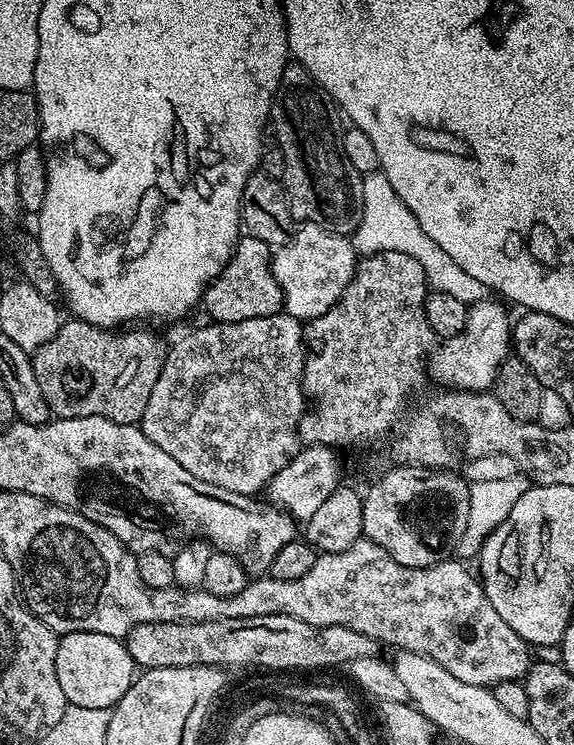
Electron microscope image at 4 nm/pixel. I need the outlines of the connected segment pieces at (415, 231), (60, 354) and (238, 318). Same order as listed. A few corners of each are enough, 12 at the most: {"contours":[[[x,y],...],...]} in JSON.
{"contours":[[[384,172],[364,176],[350,239],[361,257],[410,254],[429,289],[471,306],[489,295],[434,238]],[[67,319],[32,354],[55,419],[139,423],[167,356]],[[247,234],[204,292],[218,324],[273,316],[284,295],[266,242]]]}

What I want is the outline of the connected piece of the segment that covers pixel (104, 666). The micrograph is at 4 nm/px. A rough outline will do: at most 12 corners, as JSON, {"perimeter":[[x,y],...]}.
{"perimeter":[[66,632],[56,673],[71,707],[111,710],[130,690],[123,639]]}

